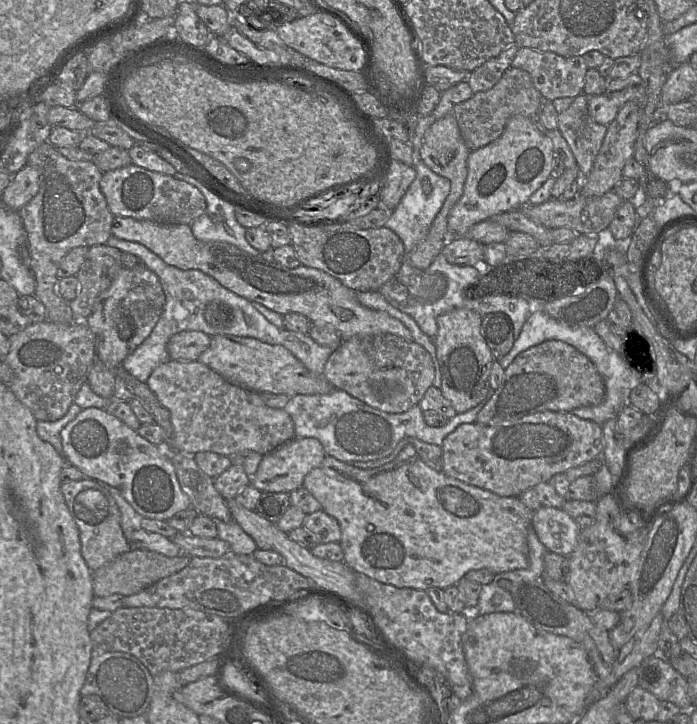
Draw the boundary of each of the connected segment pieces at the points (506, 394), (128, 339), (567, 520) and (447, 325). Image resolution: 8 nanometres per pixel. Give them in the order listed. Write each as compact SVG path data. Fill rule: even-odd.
M547 340L518 354L504 369L501 384L477 414L476 422L507 426L539 412L572 412L581 407L596 406L604 397L605 384L592 361L563 341Z
M123 267L110 287L95 302L86 324L97 336L97 358L110 369L117 369L152 333L165 306L165 293L153 271Z
M541 506L534 511L532 526L547 551L569 556L577 546L580 528L562 508Z
M457 308L439 315L436 321L438 331L434 344L442 375L441 392L456 413L463 413L477 406L487 395L495 359L481 334L482 316L477 312Z

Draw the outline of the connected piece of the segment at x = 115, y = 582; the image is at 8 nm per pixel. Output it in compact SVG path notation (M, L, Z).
M131 548L92 572L92 584L95 597L108 597L113 594L132 596L159 580L174 575L184 569L190 562L190 556L167 557L157 552L140 548Z

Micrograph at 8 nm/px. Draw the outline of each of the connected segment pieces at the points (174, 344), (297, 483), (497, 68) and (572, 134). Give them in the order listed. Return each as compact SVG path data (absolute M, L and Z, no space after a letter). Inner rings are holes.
M182 331L173 335L167 343L167 351L171 360L197 361L208 349L211 336L200 331Z
M294 437L263 456L256 474L251 478L251 484L261 492L290 493L303 485L306 475L319 467L325 456L323 446L316 438Z
M516 43L510 45L498 56L486 61L481 66L471 71L467 82L474 93L491 89L501 78L505 70L511 67L519 47Z
M581 93L557 116L558 130L576 160L582 180L591 172L602 146L607 126L595 122L588 111L589 96Z

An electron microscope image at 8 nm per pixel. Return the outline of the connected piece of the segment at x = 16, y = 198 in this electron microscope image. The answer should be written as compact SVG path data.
M26 164L13 174L11 182L1 196L1 200L8 208L19 211L38 193L40 184L40 170L35 166Z

